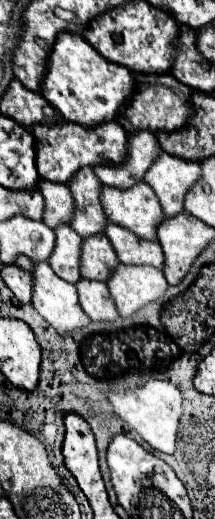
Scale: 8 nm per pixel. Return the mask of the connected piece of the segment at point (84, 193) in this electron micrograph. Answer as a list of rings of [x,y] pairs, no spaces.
[[[81,168],[81,172],[73,176],[73,182],[69,184],[69,188],[77,204],[71,228],[81,238],[103,234],[109,220],[101,206],[103,184],[97,180],[93,168]]]

